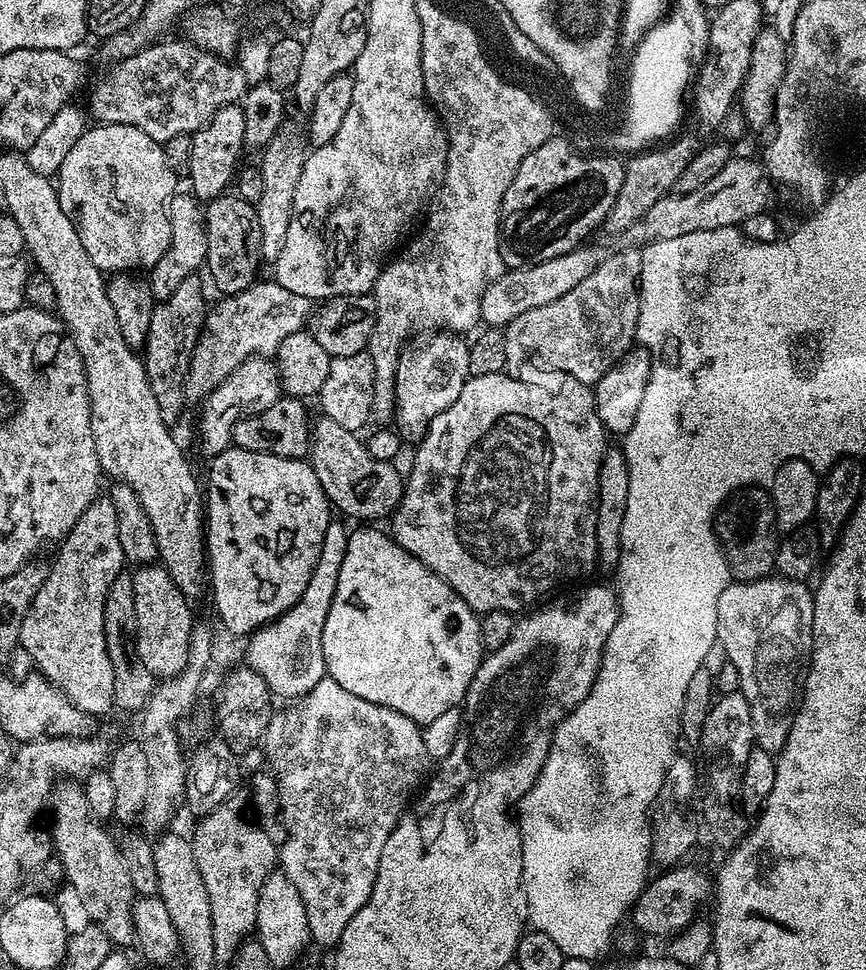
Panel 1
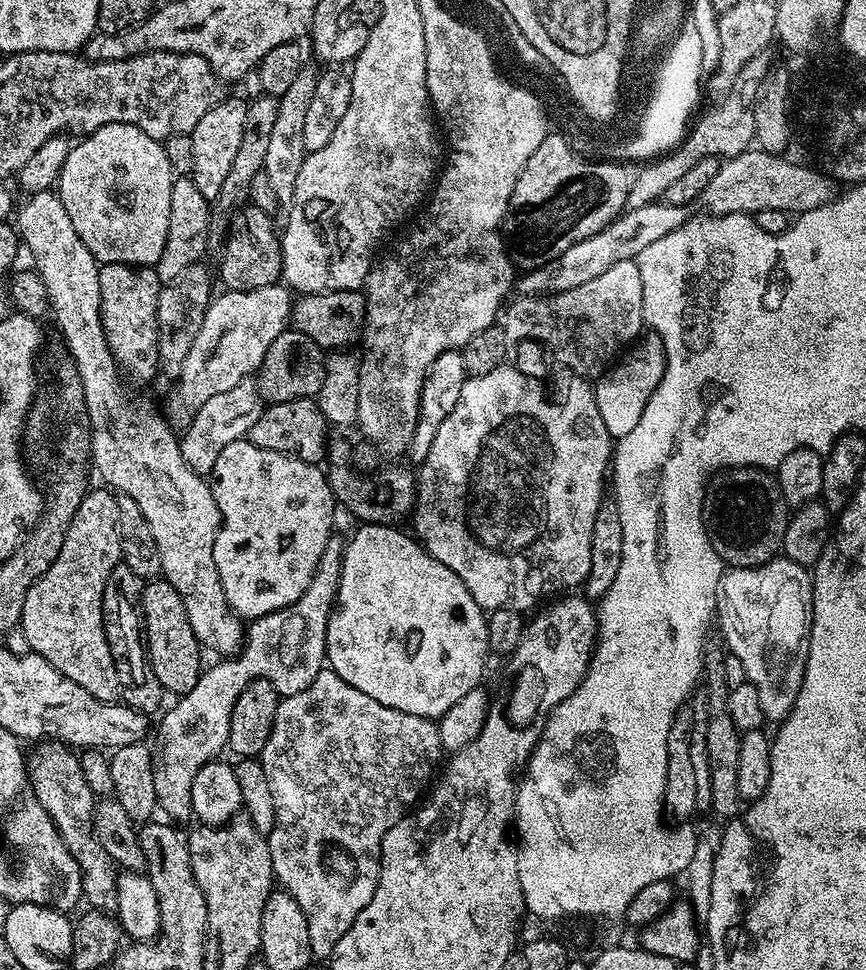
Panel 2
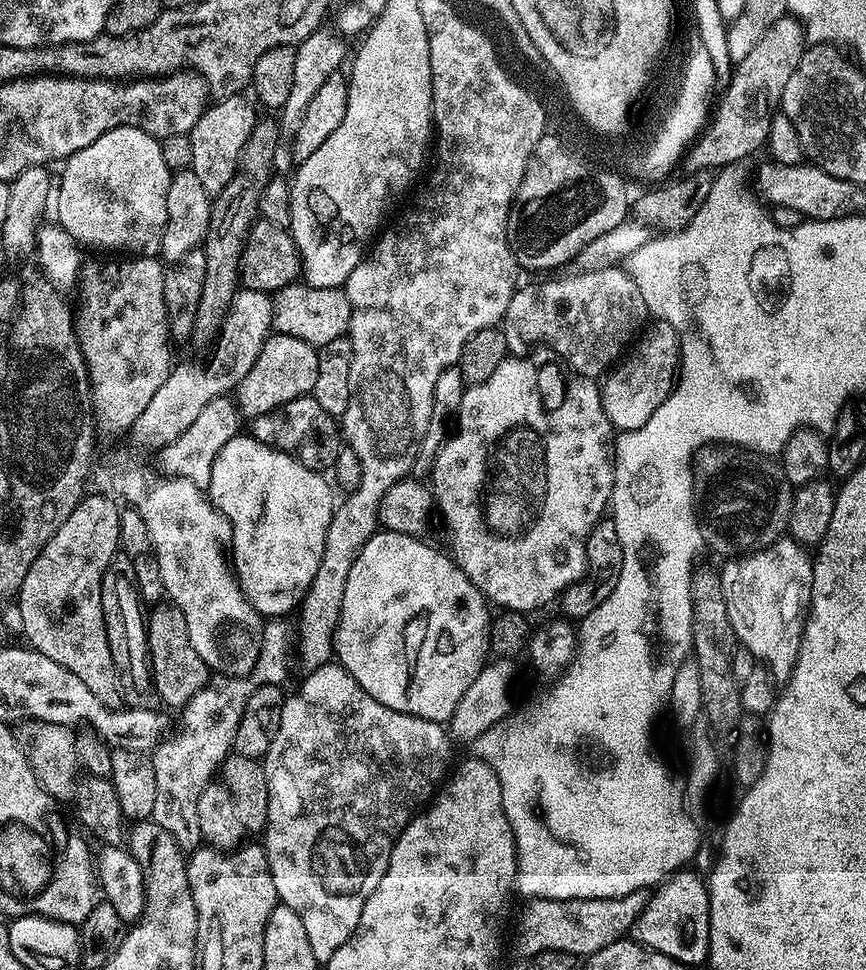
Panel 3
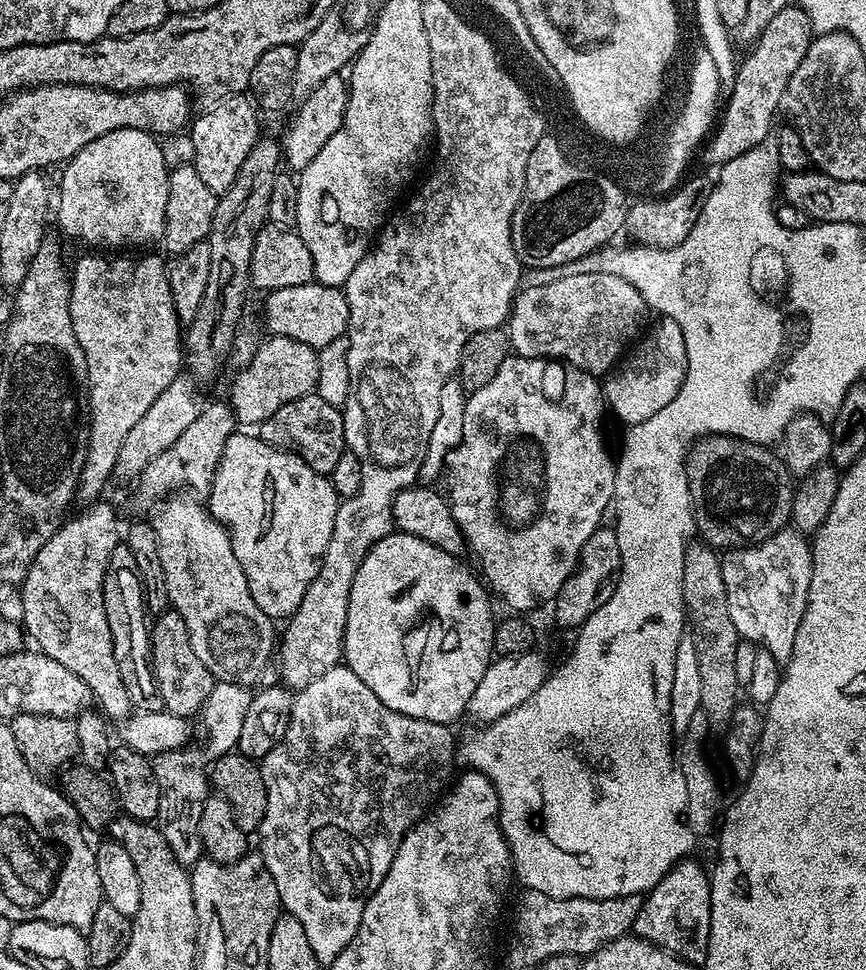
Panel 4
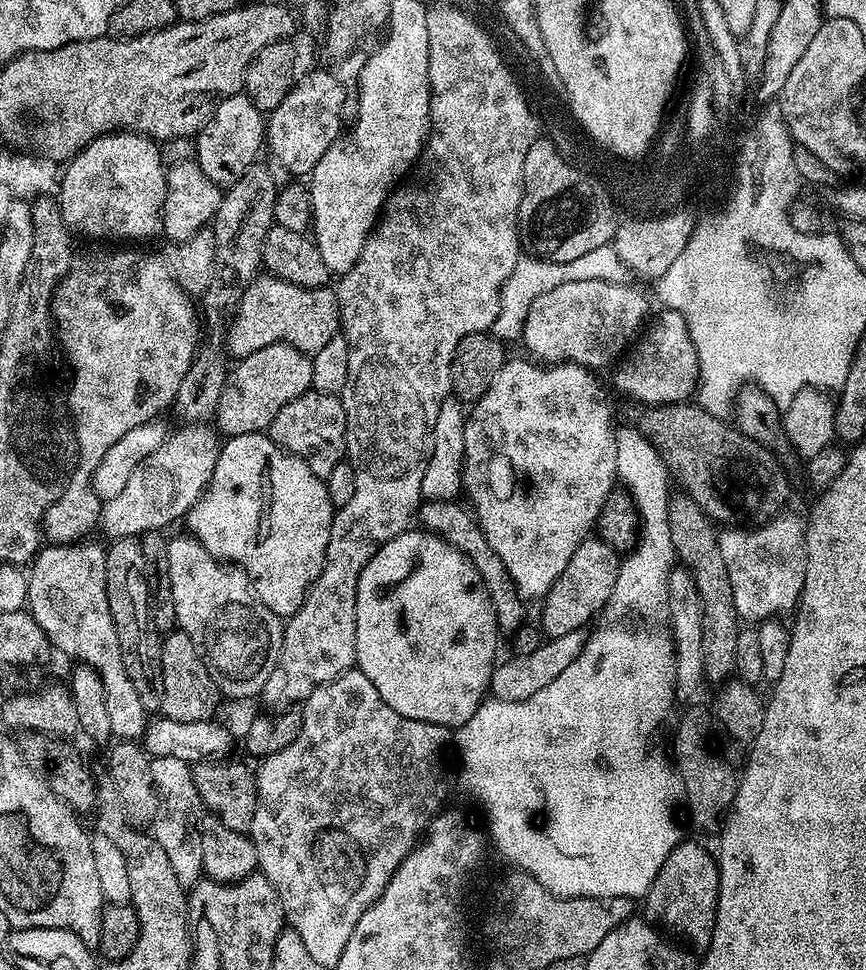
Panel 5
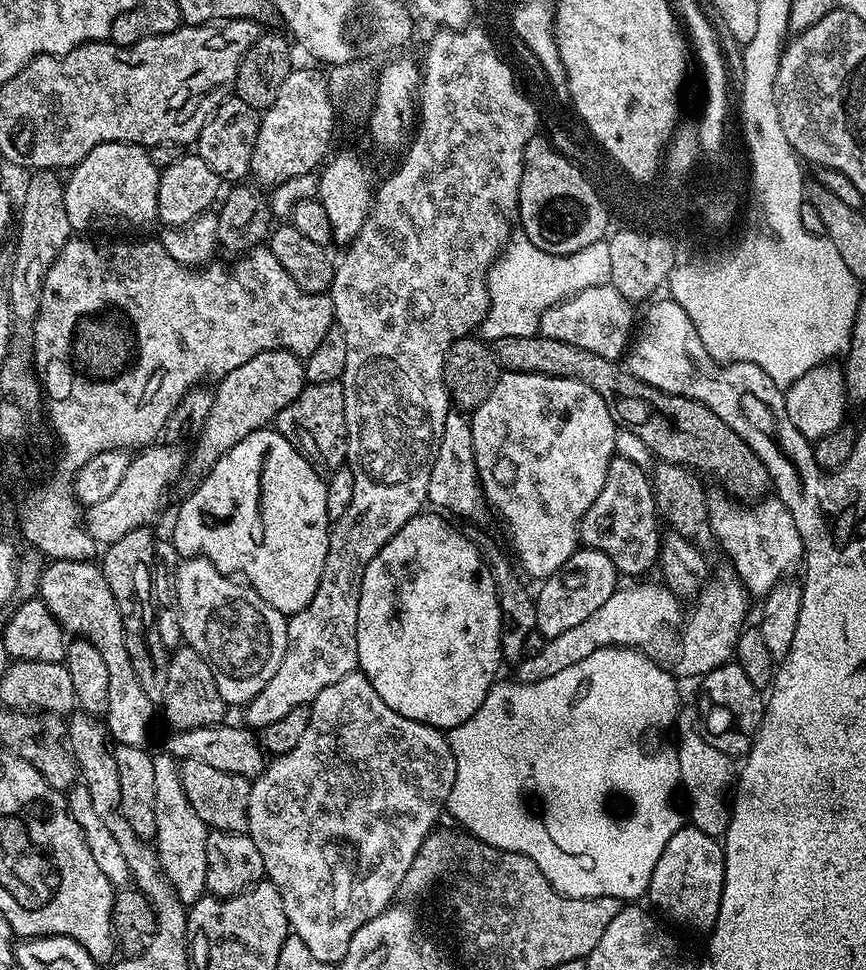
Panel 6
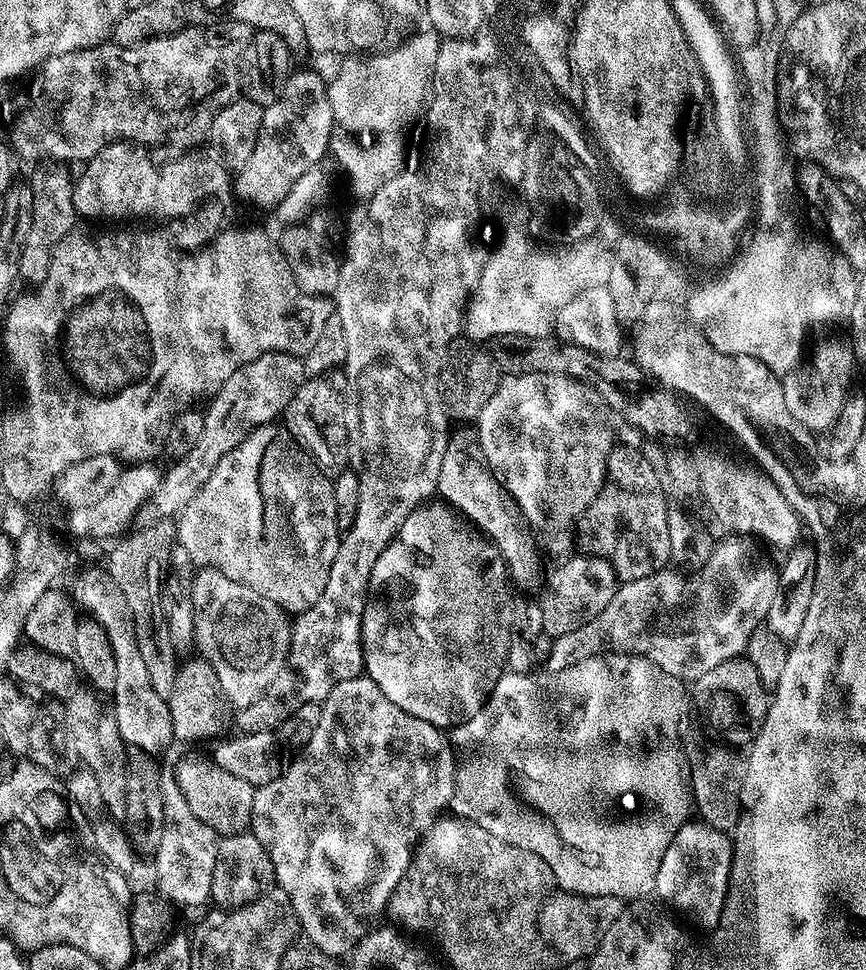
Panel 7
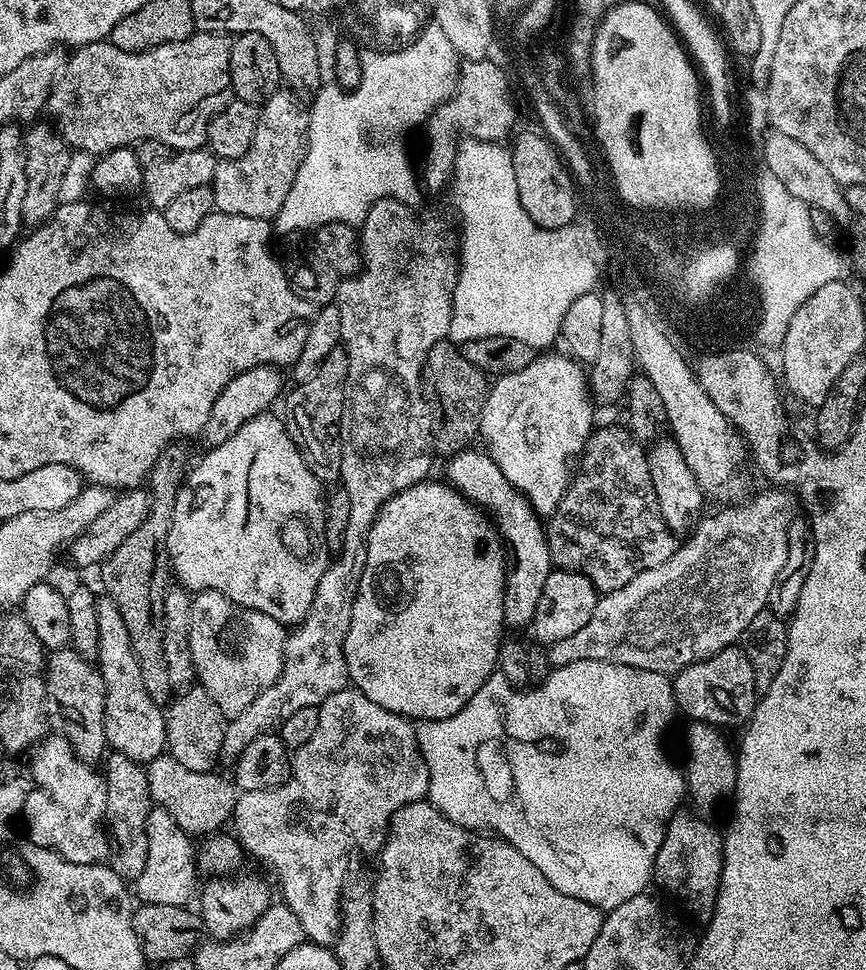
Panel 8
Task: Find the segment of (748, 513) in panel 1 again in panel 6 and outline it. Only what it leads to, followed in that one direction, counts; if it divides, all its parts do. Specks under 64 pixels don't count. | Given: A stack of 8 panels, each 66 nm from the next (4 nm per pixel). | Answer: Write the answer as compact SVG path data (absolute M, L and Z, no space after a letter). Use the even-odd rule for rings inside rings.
M511 336L510 338L498 338L491 341L492 353L496 355L496 361L500 363L501 369L510 372L537 372L547 376L573 376L598 390L606 402L606 406L612 411L617 421L631 426L638 438L648 447L649 453L665 464L682 464L685 468L691 468L697 473L717 472L720 476L734 476L740 478L746 484L769 483L768 471L764 464L750 450L750 446L714 410L710 410L701 400L691 400L685 396L675 396L661 388L651 388L649 384L643 384L637 376L632 375L623 363L602 358L598 354L590 354L588 350L582 350L578 346L570 346L566 342L558 342L549 336Z

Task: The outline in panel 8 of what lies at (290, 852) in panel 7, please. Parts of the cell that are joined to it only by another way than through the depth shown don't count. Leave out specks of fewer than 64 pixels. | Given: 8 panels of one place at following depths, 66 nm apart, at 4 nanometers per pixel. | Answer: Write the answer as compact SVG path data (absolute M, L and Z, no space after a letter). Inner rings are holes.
M349 686L330 694L319 704L318 730L310 734L310 738L300 748L291 753L292 775L286 783L270 790L250 790L240 792L236 798L236 805L232 811L230 821L234 829L234 835L240 842L241 849L244 849L257 856L264 864L269 864L276 871L280 879L280 888L284 891L283 903L287 904L294 914L298 914L298 922L302 922L302 930L305 937L313 944L332 946L336 943L336 935L340 933L340 896L344 893L344 886L349 879L348 871L352 868L352 860L360 856L360 852L379 853L384 846L384 837L388 834L388 826L392 823L392 815L402 806L412 804L415 800L424 800L428 795L428 767L424 761L421 741L418 739L413 721L406 716L399 716L382 706L378 702L370 702L366 694L359 692L355 686Z

